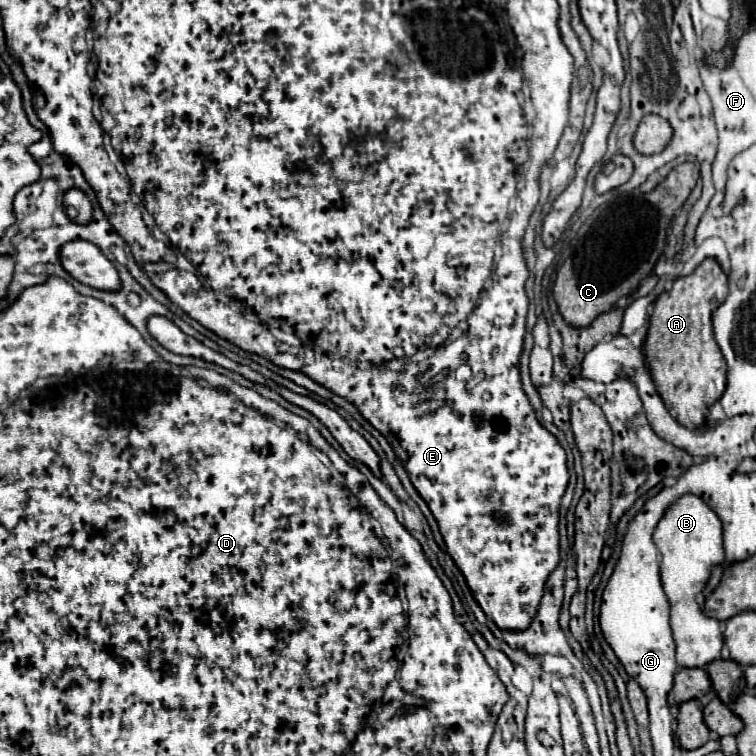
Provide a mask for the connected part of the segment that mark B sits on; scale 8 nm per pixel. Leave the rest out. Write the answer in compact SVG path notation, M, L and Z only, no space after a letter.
M683 495L659 521L653 541L661 551L661 583L671 603L671 629L677 645L677 665L705 667L721 657L723 647L719 621L703 615L697 603L697 597L711 575L711 567L723 561L721 521L697 495Z

